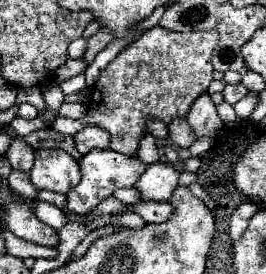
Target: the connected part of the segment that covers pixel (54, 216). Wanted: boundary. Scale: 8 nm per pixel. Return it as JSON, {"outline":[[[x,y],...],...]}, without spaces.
{"outline":[[[38,201],[38,205],[34,205],[34,215],[46,225],[52,225],[54,229],[60,229],[64,223],[68,223],[68,219],[62,217],[62,211],[58,207],[52,207],[44,201]]]}

